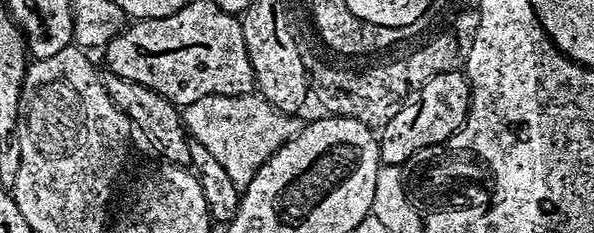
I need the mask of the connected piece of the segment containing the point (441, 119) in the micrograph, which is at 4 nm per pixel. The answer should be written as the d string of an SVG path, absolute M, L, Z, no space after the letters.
M462 71L446 72L445 74L437 74L437 78L429 78L429 82L425 82L425 86L421 86L417 99L412 98L403 104L401 110L397 110L397 114L393 114L393 118L389 118L389 122L378 133L380 161L383 164L402 166L414 152L421 150L425 146L430 144L446 145L454 137L455 133L462 128L463 123L467 121L467 111L470 105L471 88L467 85L466 75Z

